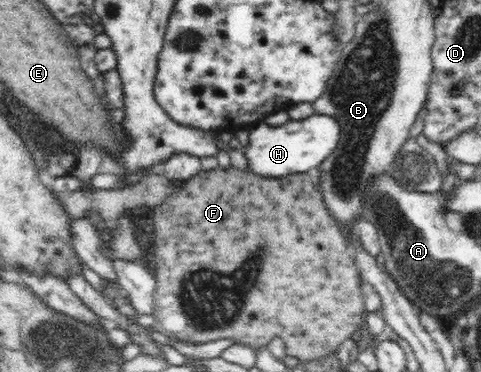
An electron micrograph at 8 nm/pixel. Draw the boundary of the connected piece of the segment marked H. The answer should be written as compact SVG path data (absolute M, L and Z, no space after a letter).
M316 112L301 120L291 120L273 127L258 122L248 133L248 142L243 150L248 159L251 172L264 177L287 176L293 173L307 173L319 167L336 149L341 138L341 127L335 117L320 115Z

